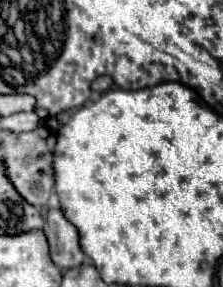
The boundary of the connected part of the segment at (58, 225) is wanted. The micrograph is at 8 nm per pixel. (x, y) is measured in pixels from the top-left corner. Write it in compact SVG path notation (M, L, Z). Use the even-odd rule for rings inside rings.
M61 207L49 209L47 215L47 241L51 247L51 259L59 269L77 267L77 263L83 263L85 253L79 247L79 233L77 229L67 221Z

